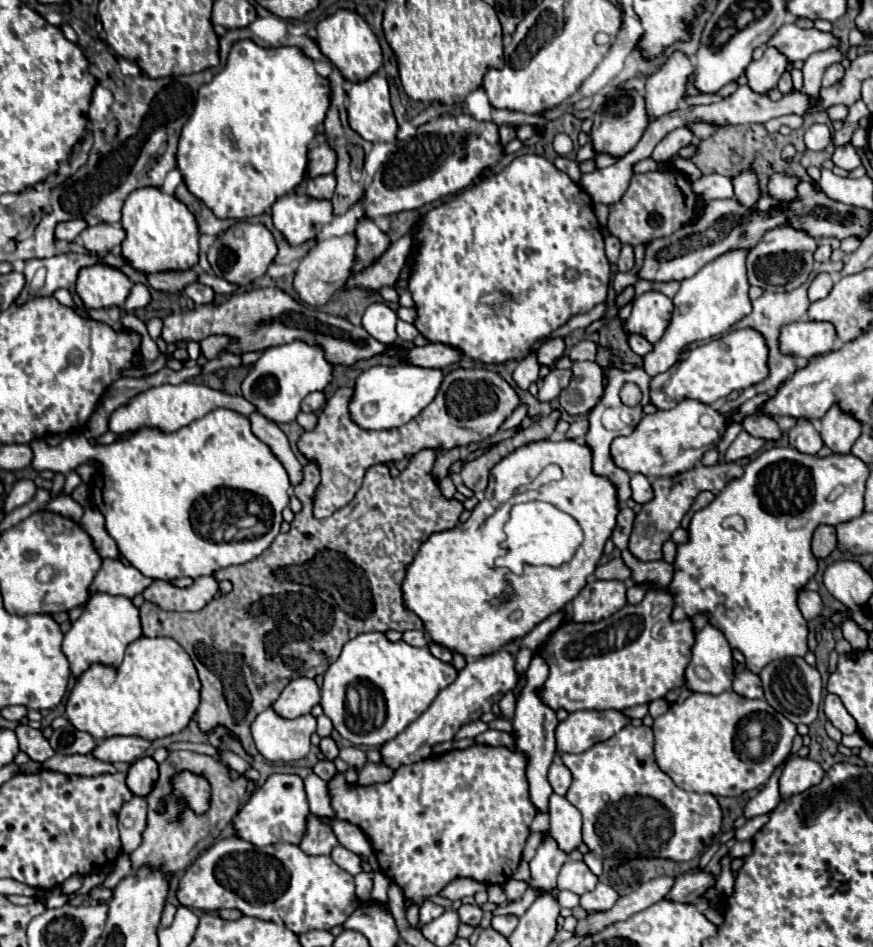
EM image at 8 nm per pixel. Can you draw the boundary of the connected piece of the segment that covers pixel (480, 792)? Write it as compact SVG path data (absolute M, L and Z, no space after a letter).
M472 744L470 748L464 750L450 750L438 756L430 756L426 760L420 760L416 764L408 764L408 766L400 766L394 770L394 776L384 782L384 784L370 784L370 786L360 786L360 784L348 784L342 772L336 772L326 784L328 784L328 794L330 794L330 804L332 810L336 814L336 818L346 820L350 824L356 824L362 828L362 832L368 836L372 850L378 858L380 870L394 880L402 890L406 898L412 898L414 902L420 902L428 896L438 894L448 882L452 882L454 878L474 878L478 882L484 884L504 884L506 880L512 878L514 870L518 868L520 860L522 860L522 850L526 844L526 838L530 836L530 824L534 820L534 816L538 814L538 810L534 808L532 800L530 800L530 792L528 792L528 778L526 778L526 756L520 750L508 750L506 746L484 746L484 744Z

